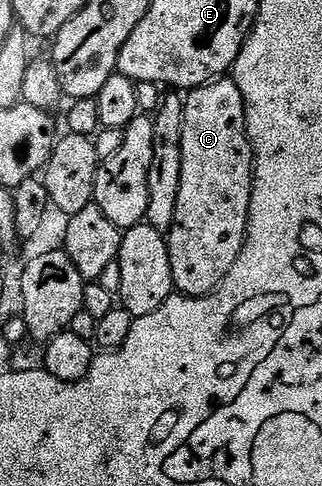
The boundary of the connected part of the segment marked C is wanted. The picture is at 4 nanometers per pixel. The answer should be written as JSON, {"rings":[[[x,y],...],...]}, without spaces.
{"rings":[[[231,76],[200,85],[184,97],[182,123],[182,187],[178,187],[178,211],[168,230],[172,284],[185,297],[207,297],[230,275],[248,236],[248,212],[252,198],[254,158],[246,127],[242,91]]]}

